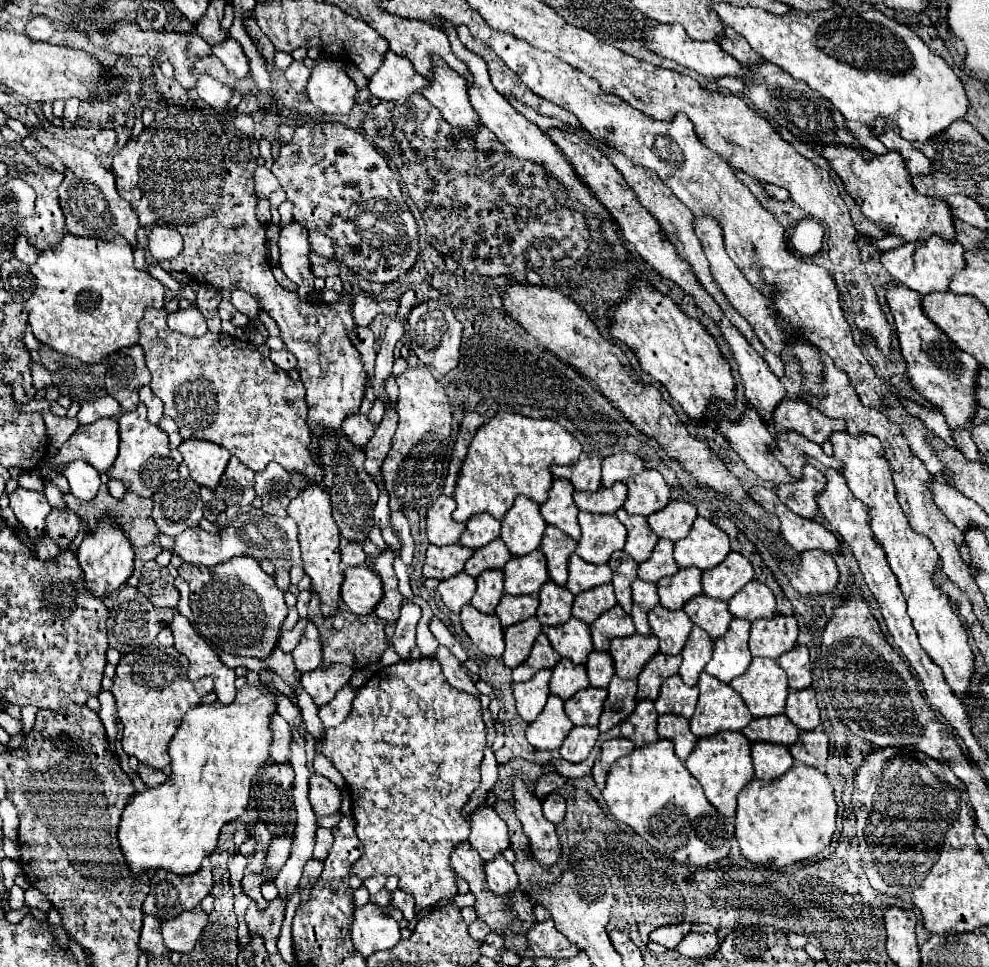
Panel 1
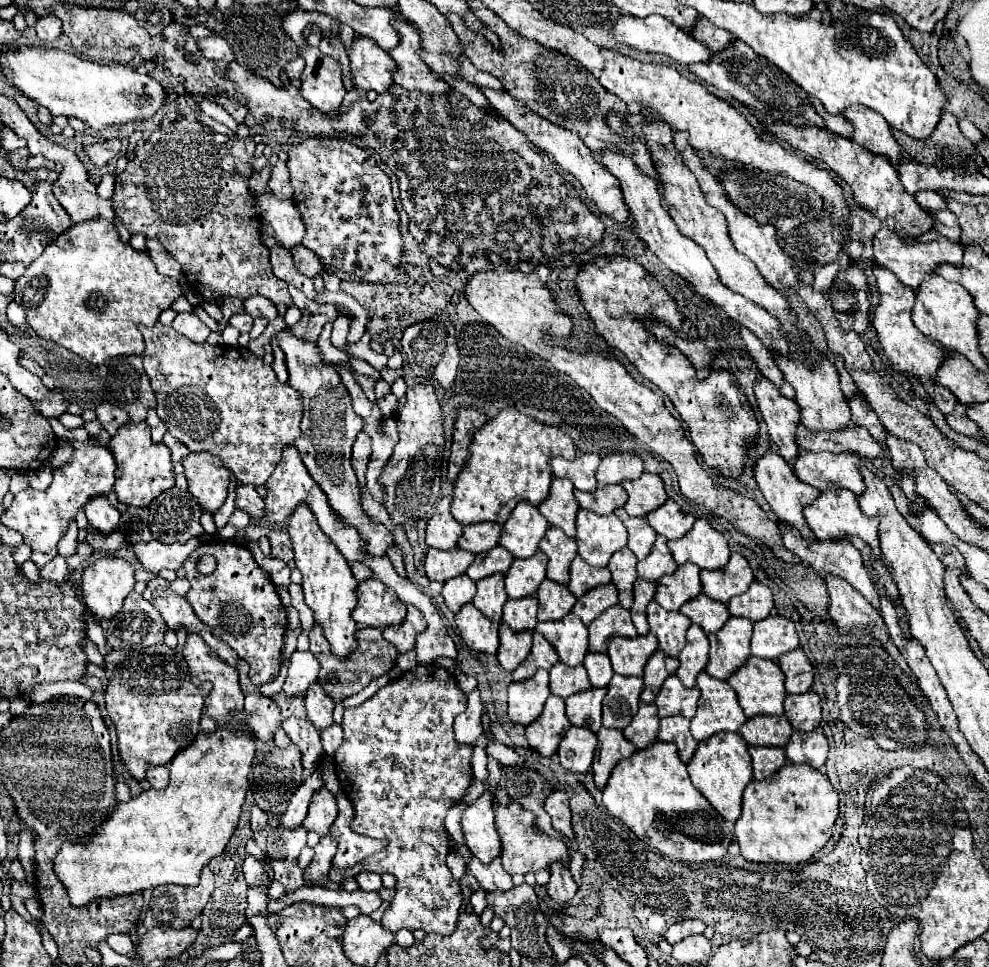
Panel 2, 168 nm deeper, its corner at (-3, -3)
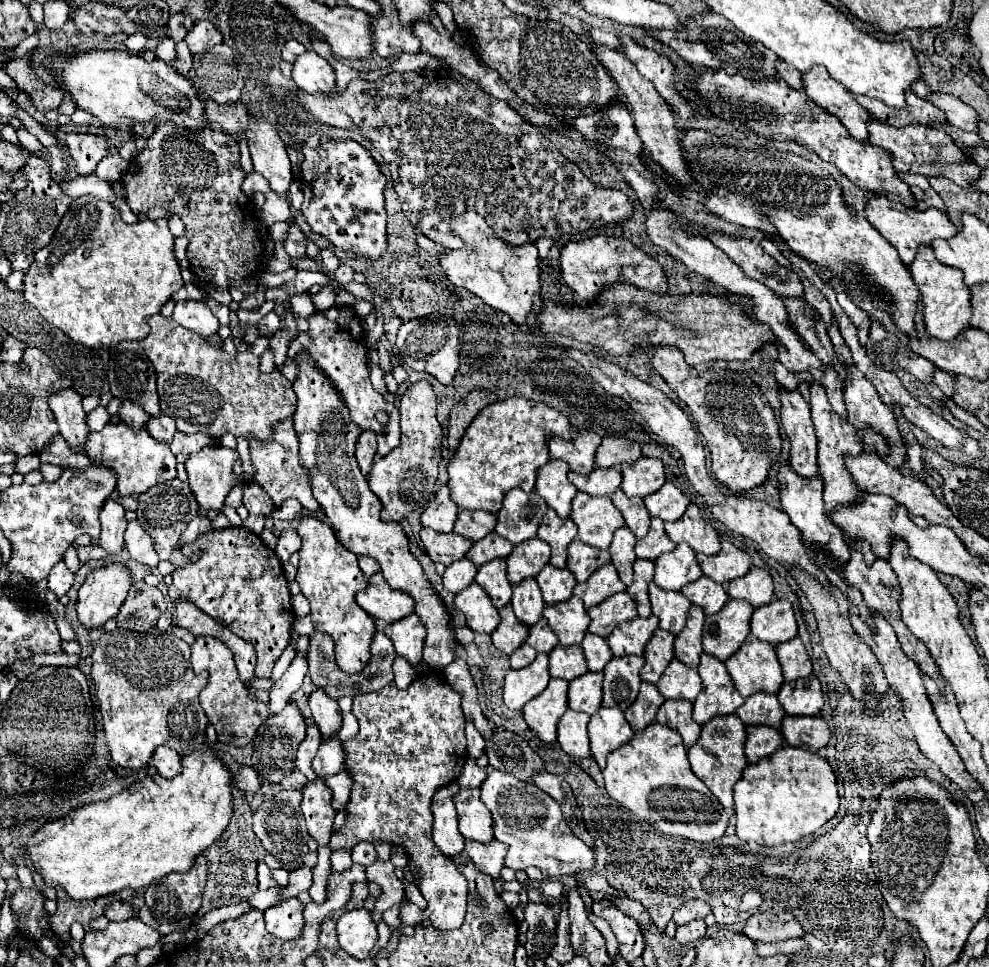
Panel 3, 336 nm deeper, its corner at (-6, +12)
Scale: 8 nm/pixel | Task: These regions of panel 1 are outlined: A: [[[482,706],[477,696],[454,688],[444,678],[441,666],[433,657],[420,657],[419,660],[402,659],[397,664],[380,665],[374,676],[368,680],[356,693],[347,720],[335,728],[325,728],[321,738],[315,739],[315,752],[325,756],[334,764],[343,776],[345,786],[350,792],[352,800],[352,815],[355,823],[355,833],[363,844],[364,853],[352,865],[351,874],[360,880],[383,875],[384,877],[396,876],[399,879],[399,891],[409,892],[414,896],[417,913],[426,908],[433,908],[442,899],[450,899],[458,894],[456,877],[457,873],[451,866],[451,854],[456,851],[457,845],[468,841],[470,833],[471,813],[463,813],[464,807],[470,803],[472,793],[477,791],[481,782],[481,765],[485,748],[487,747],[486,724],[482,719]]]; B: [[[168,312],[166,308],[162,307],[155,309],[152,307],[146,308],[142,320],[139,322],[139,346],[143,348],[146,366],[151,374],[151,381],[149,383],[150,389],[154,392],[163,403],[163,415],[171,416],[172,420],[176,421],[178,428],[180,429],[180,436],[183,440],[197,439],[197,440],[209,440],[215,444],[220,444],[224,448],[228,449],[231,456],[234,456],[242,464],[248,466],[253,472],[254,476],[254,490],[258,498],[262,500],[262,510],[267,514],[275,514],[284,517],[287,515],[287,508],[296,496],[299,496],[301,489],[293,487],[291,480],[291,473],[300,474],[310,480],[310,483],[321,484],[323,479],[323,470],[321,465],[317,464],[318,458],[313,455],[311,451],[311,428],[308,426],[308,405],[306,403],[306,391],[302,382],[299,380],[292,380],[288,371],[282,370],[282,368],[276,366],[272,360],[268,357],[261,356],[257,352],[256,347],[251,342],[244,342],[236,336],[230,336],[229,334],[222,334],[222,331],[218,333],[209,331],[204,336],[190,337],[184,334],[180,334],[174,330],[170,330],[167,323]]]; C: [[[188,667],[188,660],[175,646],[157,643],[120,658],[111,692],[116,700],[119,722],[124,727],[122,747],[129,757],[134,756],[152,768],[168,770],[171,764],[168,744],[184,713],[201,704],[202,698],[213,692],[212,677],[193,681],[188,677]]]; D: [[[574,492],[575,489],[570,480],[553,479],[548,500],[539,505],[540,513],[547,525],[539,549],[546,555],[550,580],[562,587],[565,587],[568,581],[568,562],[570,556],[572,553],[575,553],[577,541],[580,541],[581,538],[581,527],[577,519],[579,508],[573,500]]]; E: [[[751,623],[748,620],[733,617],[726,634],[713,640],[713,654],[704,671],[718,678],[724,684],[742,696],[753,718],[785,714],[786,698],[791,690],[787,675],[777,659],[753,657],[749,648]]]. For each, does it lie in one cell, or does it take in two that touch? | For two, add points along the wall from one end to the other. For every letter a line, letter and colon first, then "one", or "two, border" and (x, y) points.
A: one
B: two, border (255, 472), (271, 461), (276, 461), (290, 473)
C: one
D: two, border (547, 525), (555, 525), (576, 541)
E: two, border (753, 657), (743, 672), (729, 684)

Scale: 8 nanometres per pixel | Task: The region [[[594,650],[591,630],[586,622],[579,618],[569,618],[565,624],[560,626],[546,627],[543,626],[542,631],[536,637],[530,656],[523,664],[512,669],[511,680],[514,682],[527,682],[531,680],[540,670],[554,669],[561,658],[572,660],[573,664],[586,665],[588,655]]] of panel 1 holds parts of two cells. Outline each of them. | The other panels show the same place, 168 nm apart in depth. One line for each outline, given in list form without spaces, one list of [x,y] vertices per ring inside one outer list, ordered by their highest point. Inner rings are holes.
[[[569,618],[560,626],[543,626],[541,632],[548,636],[554,651],[573,664],[586,665],[588,655],[594,650],[590,627],[579,618]]]
[[[541,632],[536,637],[530,656],[523,664],[512,669],[511,680],[514,682],[527,682],[531,680],[540,670],[554,669],[554,666],[561,660],[560,654],[554,651],[548,636]]]

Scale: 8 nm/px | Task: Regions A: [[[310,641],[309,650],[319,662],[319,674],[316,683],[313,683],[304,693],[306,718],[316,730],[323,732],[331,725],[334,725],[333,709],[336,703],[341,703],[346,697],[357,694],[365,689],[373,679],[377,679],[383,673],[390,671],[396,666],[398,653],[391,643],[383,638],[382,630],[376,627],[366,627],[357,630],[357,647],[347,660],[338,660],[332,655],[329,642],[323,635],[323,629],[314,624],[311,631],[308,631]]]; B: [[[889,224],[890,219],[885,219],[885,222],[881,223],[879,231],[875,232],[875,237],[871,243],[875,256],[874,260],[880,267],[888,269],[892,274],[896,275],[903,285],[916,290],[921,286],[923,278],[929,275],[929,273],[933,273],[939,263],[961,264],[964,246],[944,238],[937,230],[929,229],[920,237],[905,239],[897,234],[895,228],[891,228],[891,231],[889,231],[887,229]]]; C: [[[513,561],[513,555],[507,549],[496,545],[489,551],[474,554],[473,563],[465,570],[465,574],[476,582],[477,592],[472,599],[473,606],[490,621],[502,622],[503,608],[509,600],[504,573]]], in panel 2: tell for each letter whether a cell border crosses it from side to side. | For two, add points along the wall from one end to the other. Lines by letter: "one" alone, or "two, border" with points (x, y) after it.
A: two, border (316, 683), (325, 693), (334, 704)
B: one
C: two, border (503, 574), (501, 572), (494, 572), (485, 578), (475, 581)

